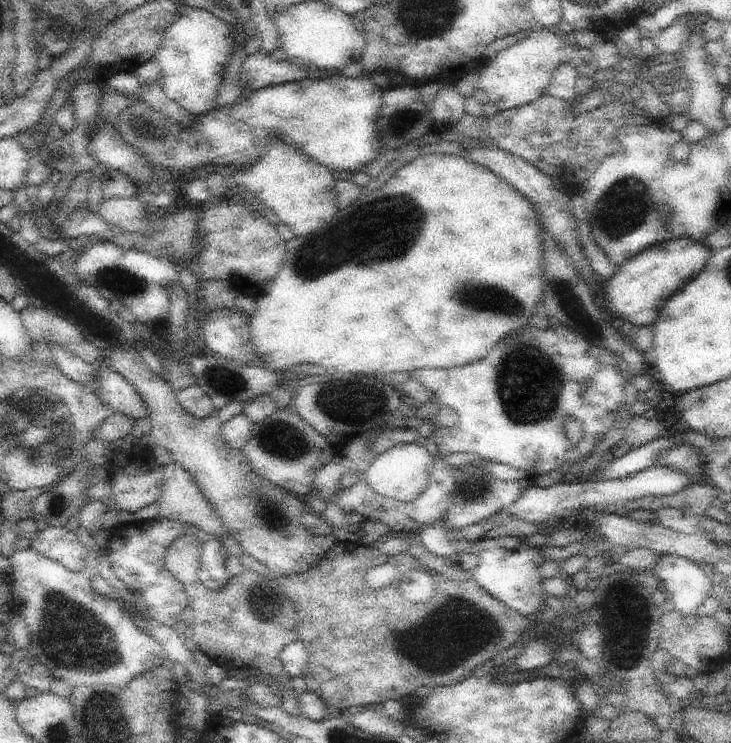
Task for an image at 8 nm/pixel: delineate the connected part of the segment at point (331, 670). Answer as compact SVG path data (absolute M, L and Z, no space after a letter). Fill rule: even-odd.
M337 541L332 545L326 554L308 570L300 573L292 573L289 575L279 575L277 581L284 588L288 598L294 603L296 614L298 615L298 634L299 640L304 643L304 646L309 650L310 658L307 669L301 674L305 680L305 685L309 691L315 692L331 709L333 713L343 713L352 706L375 706L384 704L387 700L404 699L406 696L414 698L416 691L420 686L427 688L436 685L452 684L452 682L460 682L468 678L472 673L476 673L487 661L494 661L498 658L498 654L502 650L510 648L512 644L520 642L522 636L528 632L528 628L534 628L534 624L528 621L528 618L518 611L508 608L506 604L488 594L482 586L476 582L472 577L466 581L449 580L446 576L436 573L434 570L428 569L418 559L415 559L408 551L404 554L389 556L384 554L379 547L366 546L360 543L353 543L352 541ZM391 561L397 568L398 574L396 579L392 580L390 584L379 589L373 589L366 581L366 572L379 564ZM414 569L424 569L431 574L435 582L435 593L432 598L425 603L410 602L400 590L400 583L405 576L408 576Z

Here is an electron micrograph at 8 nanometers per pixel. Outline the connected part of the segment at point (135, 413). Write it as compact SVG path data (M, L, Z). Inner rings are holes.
M98 363L98 396L114 411L130 415L133 420L148 416L147 408L136 389L121 374L110 369L106 363Z

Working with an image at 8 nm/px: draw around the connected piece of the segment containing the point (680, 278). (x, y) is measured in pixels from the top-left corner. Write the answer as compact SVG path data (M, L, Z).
M675 238L653 244L629 258L605 284L601 284L605 294L603 303L616 316L628 320L636 328L654 326L668 298L696 278L711 256L710 249L702 241L693 241L691 238Z

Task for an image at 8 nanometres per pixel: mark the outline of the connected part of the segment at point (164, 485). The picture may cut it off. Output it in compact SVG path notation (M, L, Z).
M174 461L163 466L163 481L161 482L158 506L160 506L158 514L160 519L185 522L220 538L224 535L230 535L223 525L222 519L202 494L202 489L198 483L190 476L189 472L186 472L182 466L177 465Z

